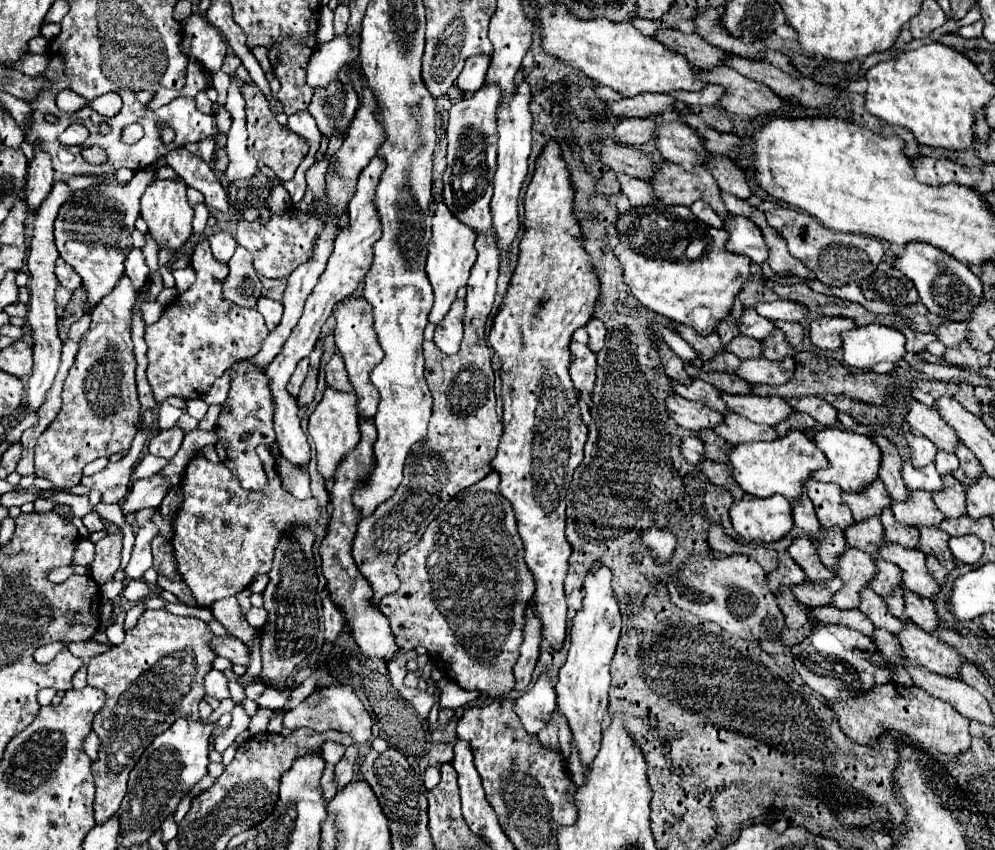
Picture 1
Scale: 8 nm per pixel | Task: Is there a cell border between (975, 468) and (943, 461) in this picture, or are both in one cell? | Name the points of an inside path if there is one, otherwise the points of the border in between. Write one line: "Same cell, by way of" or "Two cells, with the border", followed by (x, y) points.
Two cells, with the border (953, 474), (959, 468), (959, 460), (957, 459), (957, 456), (954, 453)

